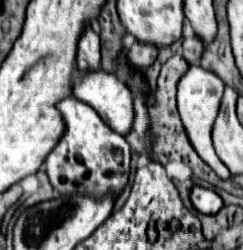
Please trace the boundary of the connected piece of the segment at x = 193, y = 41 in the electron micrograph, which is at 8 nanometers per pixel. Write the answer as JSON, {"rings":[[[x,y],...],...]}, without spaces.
{"rings":[[[191,34],[191,36],[185,36],[183,40],[183,56],[187,58],[189,64],[197,62],[201,58],[201,52],[203,52],[203,42],[197,34]]]}

